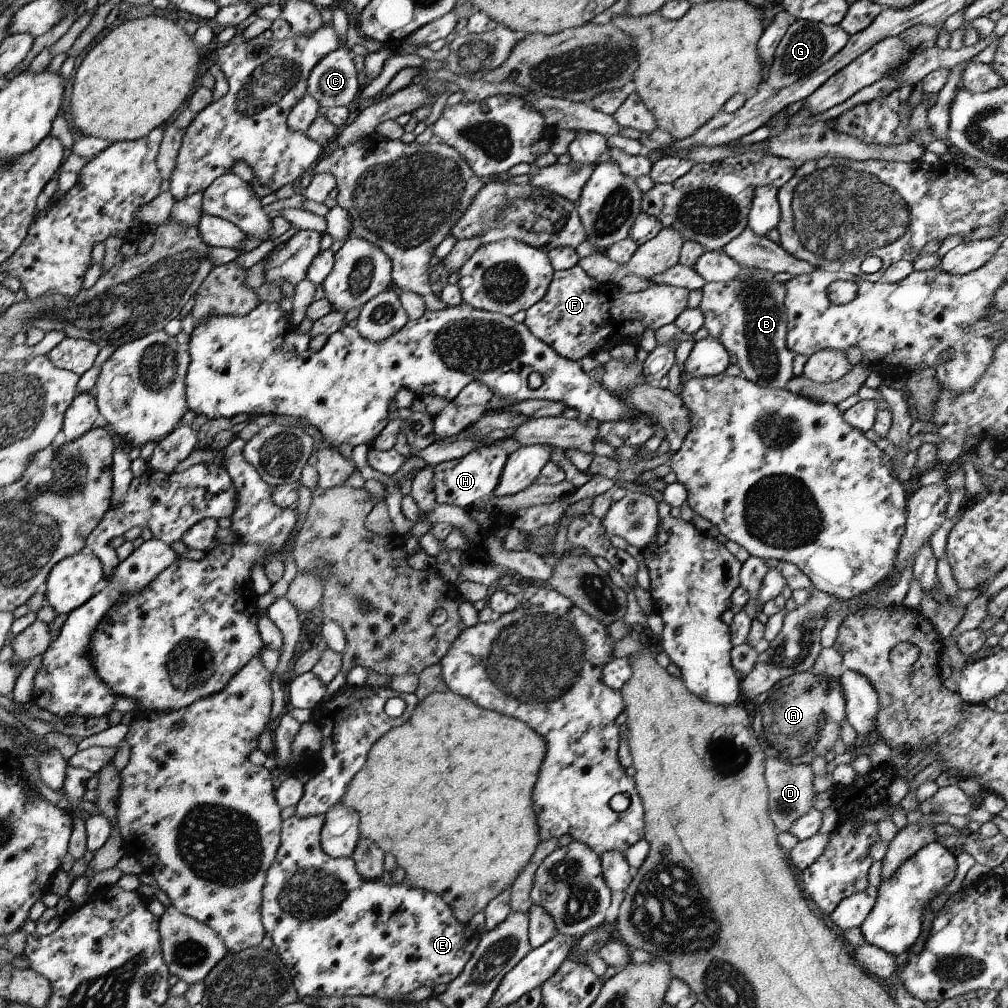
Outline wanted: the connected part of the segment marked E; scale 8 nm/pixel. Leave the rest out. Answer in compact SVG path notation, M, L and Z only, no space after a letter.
M325 813L299 817L294 814L284 819L283 822L283 845L280 846L279 856L275 859L274 864L267 870L265 885L263 886L262 904L260 905L261 921L265 930L265 936L269 936L272 940L276 953L280 956L284 970L288 971L292 979L292 984L296 989L297 996L301 998L317 998L323 996L376 996L382 1000L390 1000L393 997L403 997L410 994L412 990L420 988L420 986L430 986L434 989L438 984L448 984L452 982L466 966L468 960L472 956L474 949L478 944L478 933L472 930L468 923L461 923L457 920L452 909L437 894L408 886L408 883L401 882L399 884L390 885L383 884L378 879L364 880L356 870L356 865L352 857L342 857L335 859L326 854L320 846L320 830L325 824Z

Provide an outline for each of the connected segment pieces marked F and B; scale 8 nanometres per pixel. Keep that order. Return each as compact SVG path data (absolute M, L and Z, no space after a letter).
M579 264L554 272L544 298L525 310L523 323L560 356L580 362L587 354L595 355L614 346L606 344L609 334L610 342L616 342L619 332L630 338L630 344L639 347L645 330L656 331L665 324L674 323L687 308L689 290L684 287L652 283L643 291L623 293L621 297L610 292L606 298L600 295L600 289L601 284L588 277Z
M738 262L742 269L748 270L751 275L740 275L728 282L707 282L702 289L702 300L699 309L703 312L704 326L713 339L719 340L724 348L736 354L737 365L741 368L741 376L760 385L774 388L785 388L786 382L793 377L793 362L795 353L787 345L787 310L785 297L787 290L783 282L774 282L772 278L765 277L763 268L750 268Z

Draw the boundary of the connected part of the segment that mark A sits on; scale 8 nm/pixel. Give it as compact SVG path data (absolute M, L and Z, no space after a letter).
M812 671L794 673L783 678L768 692L758 695L754 707L753 731L758 736L766 758L777 758L790 764L811 764L813 757L825 755L840 739L840 728L844 717L844 700L841 684L838 679L826 675L815 675Z

